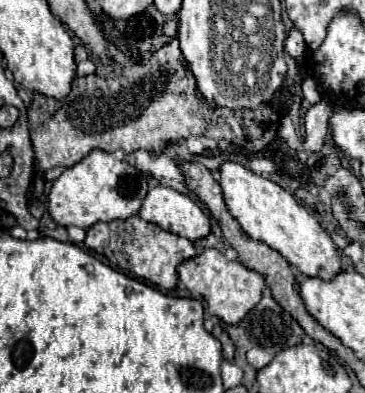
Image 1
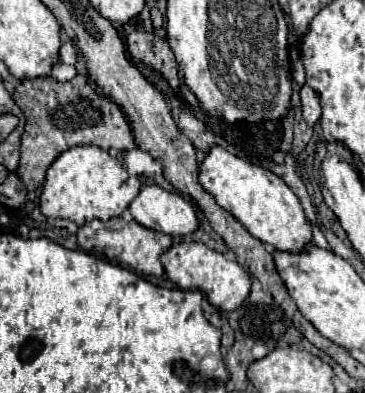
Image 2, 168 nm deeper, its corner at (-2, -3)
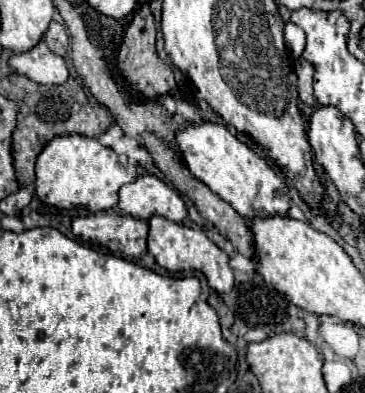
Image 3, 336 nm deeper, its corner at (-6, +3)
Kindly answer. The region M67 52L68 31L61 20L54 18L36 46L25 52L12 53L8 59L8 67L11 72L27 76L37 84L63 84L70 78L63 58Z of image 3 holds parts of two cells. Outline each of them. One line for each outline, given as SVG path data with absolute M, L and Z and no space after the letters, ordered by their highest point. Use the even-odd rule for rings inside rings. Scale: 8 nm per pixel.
M54 18L50 22L43 39L48 48L57 56L65 57L66 53L69 52L69 35L61 20Z
M44 39L25 52L12 53L8 67L37 84L59 85L70 78L64 58L53 53Z

